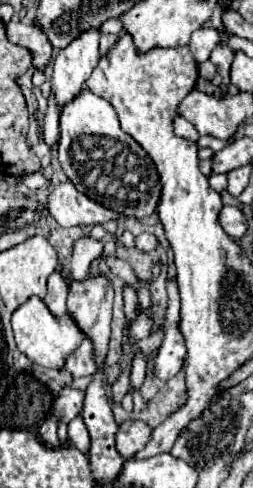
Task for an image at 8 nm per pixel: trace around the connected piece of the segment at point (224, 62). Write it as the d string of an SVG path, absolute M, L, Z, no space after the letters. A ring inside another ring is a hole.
M222 42L218 44L212 54L210 54L210 62L218 68L218 74L222 76L222 84L220 85L222 97L227 96L228 86L230 85L230 68L234 59L234 50Z

